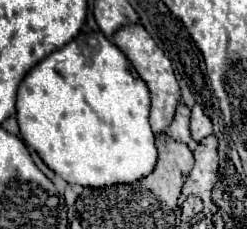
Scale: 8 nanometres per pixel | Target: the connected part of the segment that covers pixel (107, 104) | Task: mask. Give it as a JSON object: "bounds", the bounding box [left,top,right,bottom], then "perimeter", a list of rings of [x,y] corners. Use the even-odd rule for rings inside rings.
{"bounds":[16,31,156,187],"perimeter":[[[100,31],[76,37],[34,65],[20,83],[16,97],[16,119],[24,143],[32,147],[56,175],[82,187],[132,183],[154,169],[156,145],[148,123],[148,109],[150,93],[144,81],[132,71],[124,53]]]}

